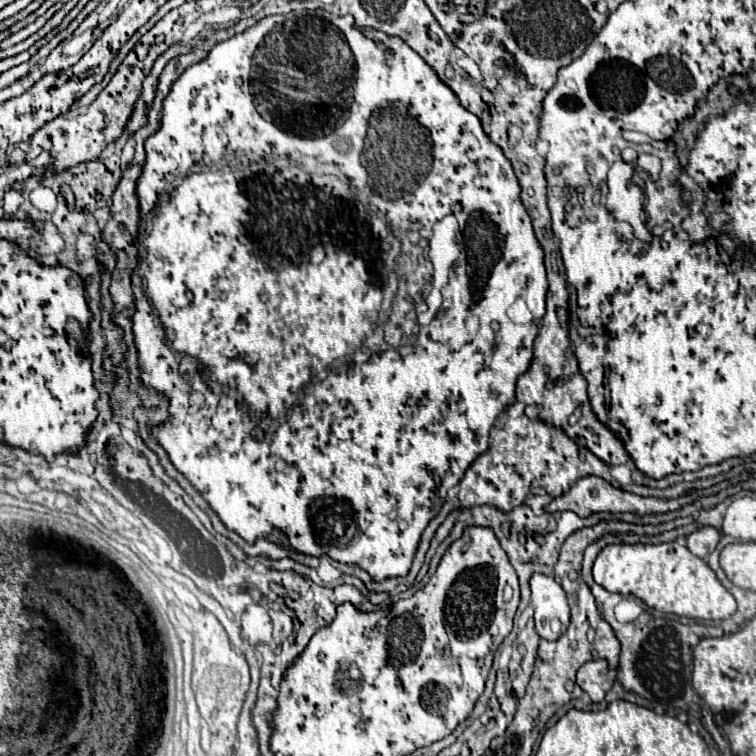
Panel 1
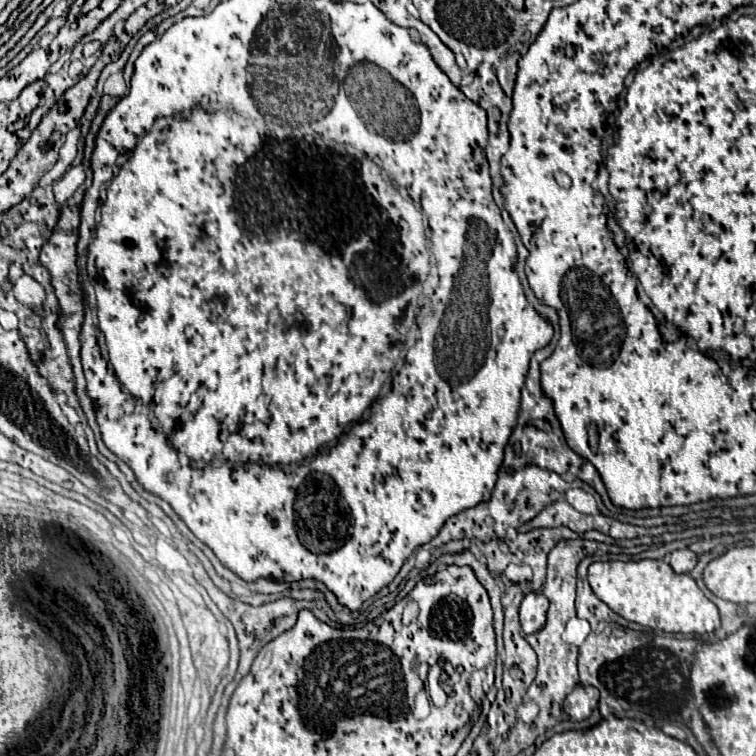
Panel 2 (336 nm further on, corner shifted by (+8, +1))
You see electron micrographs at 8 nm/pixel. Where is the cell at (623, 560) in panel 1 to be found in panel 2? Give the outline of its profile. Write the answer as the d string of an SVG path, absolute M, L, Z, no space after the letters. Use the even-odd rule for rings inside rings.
M609 560L589 566L593 592L629 622L671 634L709 634L719 630L719 610L689 574L677 574L665 560Z

